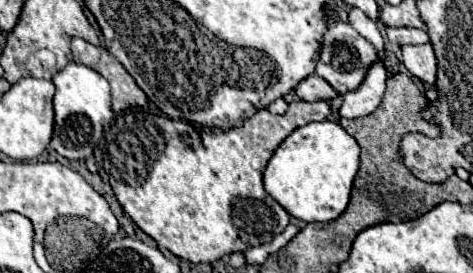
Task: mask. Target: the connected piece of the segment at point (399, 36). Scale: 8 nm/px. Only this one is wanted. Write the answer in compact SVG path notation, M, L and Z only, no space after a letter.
M386 27L386 35L390 39L390 43L396 45L422 45L428 43L428 33L424 29L410 29L410 27L400 27L400 29L392 29Z

